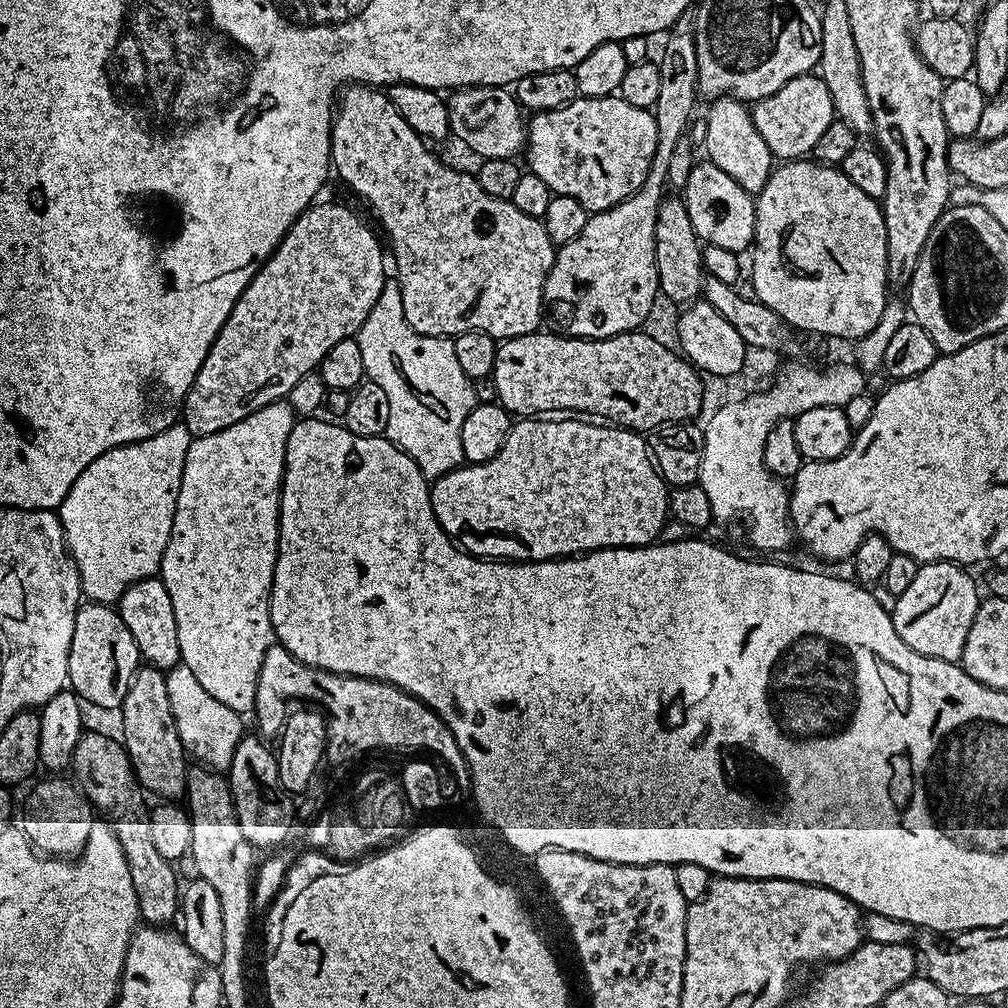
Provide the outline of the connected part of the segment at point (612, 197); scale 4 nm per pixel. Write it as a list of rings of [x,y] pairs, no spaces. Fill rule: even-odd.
[[[619,95],[590,96],[571,100],[566,106],[549,112],[535,113],[526,124],[527,167],[557,196],[569,196],[588,209],[589,213],[604,212],[640,189],[652,169],[658,142],[656,117],[646,108],[630,106]]]

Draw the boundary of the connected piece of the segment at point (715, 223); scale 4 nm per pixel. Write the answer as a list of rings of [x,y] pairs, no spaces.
[[[710,162],[703,163],[693,163],[690,178],[682,189],[684,205],[686,210],[690,210],[690,223],[705,245],[737,254],[747,253],[756,238],[755,199],[742,190],[742,186],[738,186],[738,182],[734,182],[726,170],[718,170],[718,166]]]

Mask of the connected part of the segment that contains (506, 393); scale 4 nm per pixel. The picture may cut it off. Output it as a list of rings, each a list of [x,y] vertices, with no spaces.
[[[537,330],[530,334],[522,334],[521,336],[510,338],[509,340],[502,340],[499,341],[496,346],[496,357],[494,358],[494,366],[492,367],[490,378],[496,387],[498,403],[501,404],[505,410],[515,414],[517,417],[536,418],[541,414],[583,414],[588,418],[599,418],[601,421],[613,426],[631,428],[644,434],[653,428],[659,428],[661,424],[691,421],[693,417],[695,417],[692,415],[694,415],[696,411],[698,413],[701,411],[702,387],[700,388],[699,378],[701,379],[701,377],[698,375],[697,369],[693,368],[676,348],[667,348],[666,346],[662,346],[662,342],[654,342],[654,338],[647,336],[643,330],[623,332],[617,336],[607,336],[605,340],[586,340],[578,336],[566,336],[556,330],[551,330],[552,332],[544,331],[545,330]]]

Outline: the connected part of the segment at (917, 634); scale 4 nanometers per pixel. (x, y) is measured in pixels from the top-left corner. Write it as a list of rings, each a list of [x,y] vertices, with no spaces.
[[[951,562],[921,563],[912,585],[895,597],[893,604],[896,605],[890,608],[894,630],[898,630],[898,638],[902,638],[910,650],[918,650],[918,654],[930,658],[959,661],[966,646],[966,634],[970,634],[970,626],[974,626],[974,614],[982,599],[968,572],[971,571]]]

